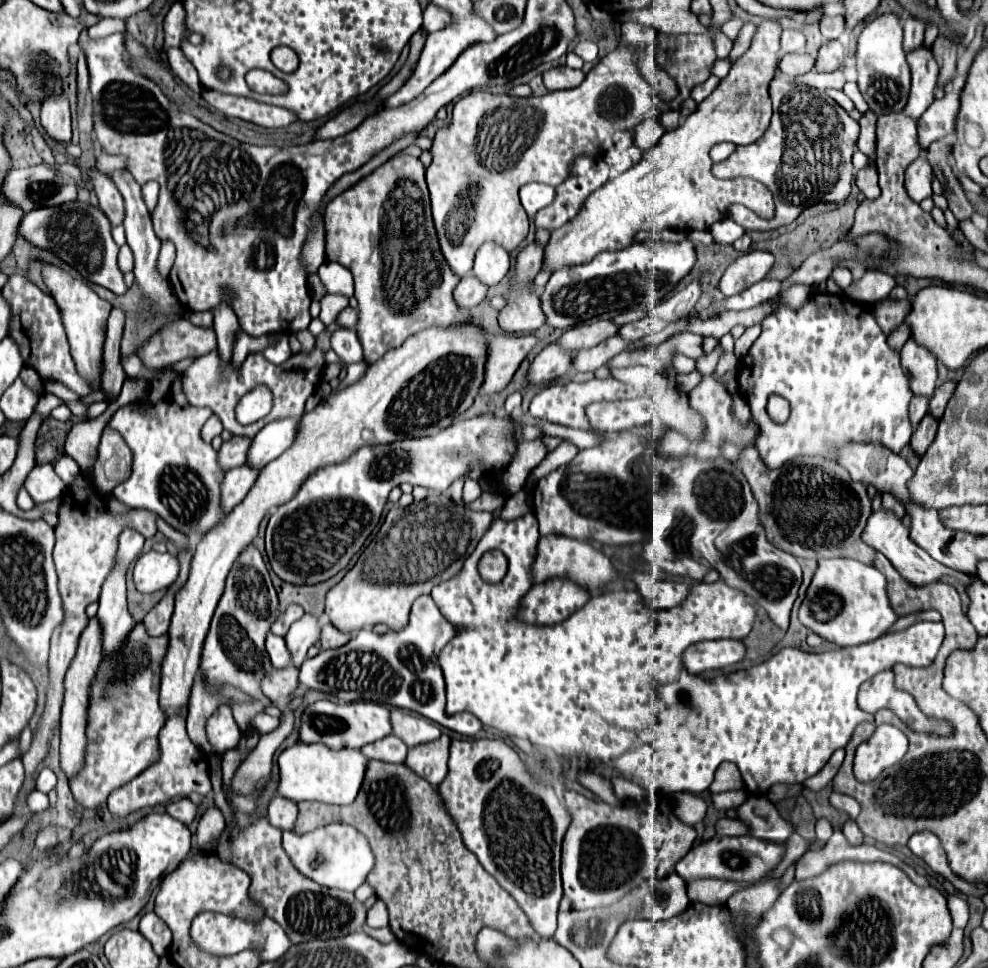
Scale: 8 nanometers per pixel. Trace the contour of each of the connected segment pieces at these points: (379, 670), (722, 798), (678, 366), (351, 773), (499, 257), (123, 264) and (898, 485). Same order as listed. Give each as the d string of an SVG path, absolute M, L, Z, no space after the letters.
M422 595L414 601L410 621L400 631L386 631L378 635L362 629L344 647L320 651L316 657L306 659L300 665L300 683L308 689L336 695L342 701L368 699L382 705L394 705L416 711L430 721L452 729L460 735L474 737L482 731L479 719L468 712L446 715L446 683L438 663L440 649L454 637L456 629L440 615L430 595Z
M726 791L726 793L716 793L716 795L712 795L712 805L716 807L716 809L724 809L724 811L728 811L728 809L738 809L740 807L740 803L742 801L746 801L748 799L748 795L746 795L746 791Z
M676 355L676 357L672 359L672 367L676 369L676 373L690 373L690 371L694 371L694 369L696 369L694 363L696 363L696 361L692 361L692 359L688 359L688 357L682 357L682 355Z
M294 743L284 749L278 757L280 765L280 783L278 793L296 803L300 801L322 801L334 805L350 805L364 781L364 773L368 767L368 757L360 749L340 749L334 751L324 743Z
M484 243L474 259L472 273L488 287L498 285L510 269L510 253L498 243Z
M122 245L122 247L120 247L120 255L118 255L118 265L120 265L122 273L126 273L126 271L132 271L134 259L132 259L132 249L130 249L128 245Z
M846 443L844 447L840 447L840 449L836 449L836 453L834 453L836 457L836 463L838 465L842 465L850 475L852 475L852 479L856 479L856 481L862 481L864 485L866 483L870 483L870 485L874 485L876 489L880 489L882 493L892 493L892 495L900 495L900 499L904 501L904 505L906 505L906 509L912 509L912 505L908 505L908 489L906 489L906 483L908 483L908 479L912 477L912 469L910 469L910 465L900 457L900 455L896 455L896 453L892 453L890 449L886 449L884 445L876 445L876 443L872 443L872 445L868 445L868 443Z

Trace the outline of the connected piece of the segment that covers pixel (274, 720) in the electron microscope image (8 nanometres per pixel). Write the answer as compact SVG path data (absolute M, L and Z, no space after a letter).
M266 713L254 717L254 729L260 731L260 733L274 731L278 725L280 725L280 719L278 719L278 717L270 717L270 715L266 715Z

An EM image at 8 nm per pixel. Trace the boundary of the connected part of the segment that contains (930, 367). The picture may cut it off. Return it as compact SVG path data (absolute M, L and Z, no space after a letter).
M912 337L906 341L906 345L900 351L902 355L902 365L912 379L912 391L914 395L928 393L932 395L936 389L936 357L922 345L918 345Z

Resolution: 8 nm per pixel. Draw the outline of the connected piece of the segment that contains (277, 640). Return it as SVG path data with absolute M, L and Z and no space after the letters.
M268 633L266 649L268 649L272 665L276 669L284 669L284 667L292 665L292 653L290 653L290 649L288 649L288 645L286 645L286 641L282 637L276 637L276 635Z

